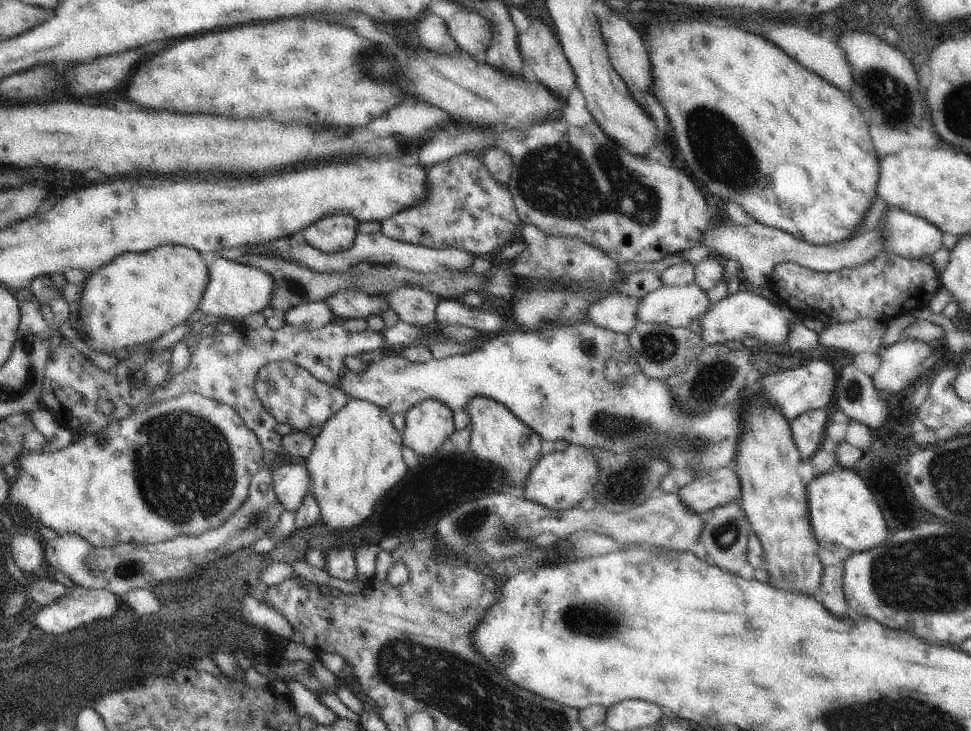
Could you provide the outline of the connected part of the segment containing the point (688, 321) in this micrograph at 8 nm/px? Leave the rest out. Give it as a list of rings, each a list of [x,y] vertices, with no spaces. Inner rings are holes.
[[[695,283],[682,287],[663,285],[640,298],[638,322],[677,327],[696,327],[711,308],[708,294]]]

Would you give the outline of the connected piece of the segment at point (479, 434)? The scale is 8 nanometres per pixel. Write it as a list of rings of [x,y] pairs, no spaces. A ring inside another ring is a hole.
[[[474,396],[468,402],[465,411],[470,416],[472,424],[469,449],[474,452],[476,458],[486,460],[486,462],[498,466],[504,472],[506,482],[510,484],[510,488],[515,490],[513,493],[520,493],[524,486],[526,486],[526,482],[528,482],[531,470],[545,455],[548,446],[542,441],[537,432],[533,432],[524,422],[518,420],[508,408],[498,404],[492,398]]]

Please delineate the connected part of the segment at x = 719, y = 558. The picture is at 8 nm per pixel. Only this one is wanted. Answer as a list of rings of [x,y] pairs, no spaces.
[[[740,500],[712,508],[703,516],[705,518],[704,528],[698,540],[703,546],[704,557],[710,558],[714,565],[727,572],[739,574],[748,562],[748,534],[751,530],[751,524],[744,514]]]

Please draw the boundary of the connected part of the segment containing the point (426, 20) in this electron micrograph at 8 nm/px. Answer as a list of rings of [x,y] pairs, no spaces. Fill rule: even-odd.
[[[426,12],[418,22],[418,34],[422,46],[434,52],[452,54],[456,52],[456,42],[450,38],[446,22],[431,12]]]

